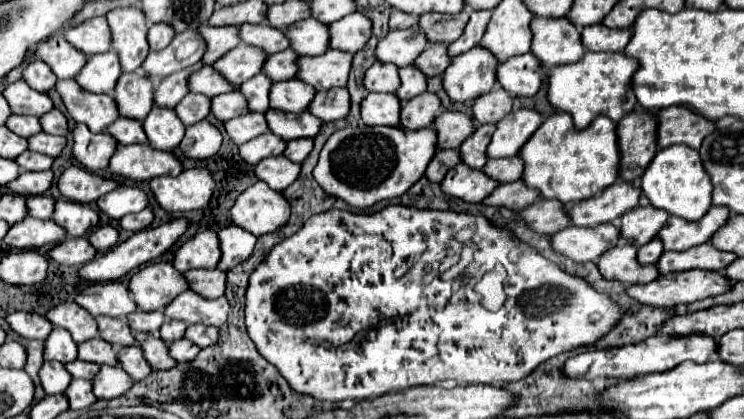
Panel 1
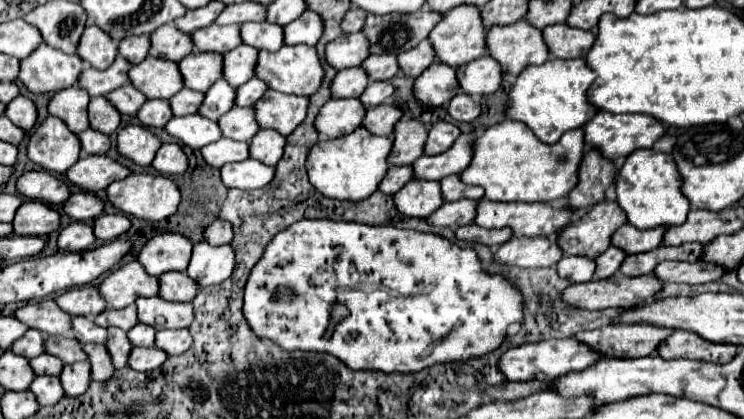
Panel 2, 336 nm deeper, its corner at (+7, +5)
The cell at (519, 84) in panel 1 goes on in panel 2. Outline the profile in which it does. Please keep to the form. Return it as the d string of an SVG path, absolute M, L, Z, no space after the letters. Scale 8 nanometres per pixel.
M485 55L465 67L459 67L457 77L461 91L469 95L489 95L501 87L503 69L491 55Z

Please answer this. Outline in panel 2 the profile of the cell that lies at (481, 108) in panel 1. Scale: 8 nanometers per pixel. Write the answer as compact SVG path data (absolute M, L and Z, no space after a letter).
M459 91L459 93L451 99L447 111L449 111L449 115L451 115L455 121L467 121L467 123L475 121L475 119L481 115L479 103L475 103L473 97L467 95L467 93L463 93L463 91Z

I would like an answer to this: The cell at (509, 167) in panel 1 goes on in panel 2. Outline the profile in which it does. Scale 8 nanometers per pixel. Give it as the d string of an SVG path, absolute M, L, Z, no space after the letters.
M449 175L441 181L441 191L443 191L443 199L445 201L457 201L457 199L481 199L483 197L483 189L479 185L465 185L461 181L459 175Z

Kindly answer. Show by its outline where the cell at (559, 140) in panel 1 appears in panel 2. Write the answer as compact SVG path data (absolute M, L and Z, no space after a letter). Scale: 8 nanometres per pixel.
M507 119L477 137L473 161L469 169L461 173L461 179L467 185L481 185L489 201L559 201L577 187L583 153L583 129L573 129L557 143L545 145L533 137L533 131L527 125Z

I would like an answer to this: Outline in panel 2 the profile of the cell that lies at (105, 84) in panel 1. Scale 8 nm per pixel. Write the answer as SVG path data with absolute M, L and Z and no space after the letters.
M41 43L29 59L21 61L19 79L33 93L49 93L75 85L81 71L83 59L79 55L67 55L61 49Z

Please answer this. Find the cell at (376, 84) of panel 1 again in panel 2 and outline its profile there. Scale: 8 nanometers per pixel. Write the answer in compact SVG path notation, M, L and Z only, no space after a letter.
M349 67L337 73L333 79L333 97L361 97L369 85L369 75L363 67Z

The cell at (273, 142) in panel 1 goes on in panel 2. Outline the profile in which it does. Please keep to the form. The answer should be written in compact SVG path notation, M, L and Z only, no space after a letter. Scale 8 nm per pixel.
M219 139L215 143L209 143L201 149L205 161L213 167L223 167L227 163L245 161L249 157L249 143L231 141L231 139Z

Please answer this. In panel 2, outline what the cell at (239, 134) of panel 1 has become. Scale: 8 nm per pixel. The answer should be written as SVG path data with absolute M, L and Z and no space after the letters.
M199 113L195 115L185 115L185 117L173 117L165 129L179 139L183 145L191 149L201 149L203 145L215 143L217 139L223 137L217 121L211 121Z

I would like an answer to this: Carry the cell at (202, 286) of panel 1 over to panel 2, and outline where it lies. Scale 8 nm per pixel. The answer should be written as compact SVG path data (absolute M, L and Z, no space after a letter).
M173 271L173 273L163 273L159 277L161 291L159 295L167 301L193 301L199 285L193 281L185 271Z

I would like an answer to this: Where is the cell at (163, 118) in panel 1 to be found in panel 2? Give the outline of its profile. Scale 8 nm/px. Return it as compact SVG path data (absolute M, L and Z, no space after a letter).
M127 125L125 129L119 131L117 137L119 153L123 157L129 157L141 167L147 167L153 161L159 147L161 147L159 137L143 125Z

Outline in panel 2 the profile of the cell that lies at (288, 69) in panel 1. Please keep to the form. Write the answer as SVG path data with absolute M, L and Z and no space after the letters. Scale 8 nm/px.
M239 45L237 49L229 51L223 55L225 67L223 67L223 77L233 85L243 85L245 81L255 77L255 67L257 67L257 55L259 51L253 49L251 45Z

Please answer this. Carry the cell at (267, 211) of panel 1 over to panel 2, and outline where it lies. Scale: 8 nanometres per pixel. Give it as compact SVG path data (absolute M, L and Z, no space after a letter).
M215 219L207 229L205 229L205 239L211 245L223 245L223 243L231 243L233 239L233 225L225 219Z

